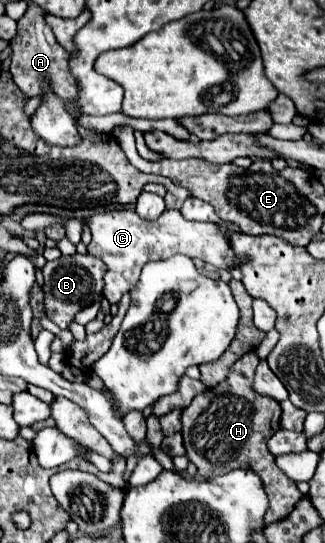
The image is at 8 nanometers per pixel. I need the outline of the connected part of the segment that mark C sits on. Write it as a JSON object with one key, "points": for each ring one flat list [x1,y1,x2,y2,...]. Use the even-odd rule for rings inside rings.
{"points":[[132,209,96,213,84,221,88,221,90,231,92,231,92,241,88,247,90,253,100,257,108,265,102,293,110,301,110,305,118,303,120,297,138,283,140,271,148,261,160,261,176,253,182,253,192,259,202,259,204,263,210,263,226,271,232,271,240,267,244,261,248,261,248,257,236,255,232,251,230,237,222,233,214,223,188,221,176,209,164,211,156,221,144,221]]}

